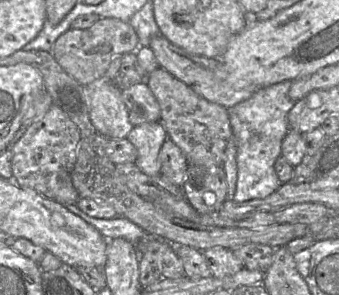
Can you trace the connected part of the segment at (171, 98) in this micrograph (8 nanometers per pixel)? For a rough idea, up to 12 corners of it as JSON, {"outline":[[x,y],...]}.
{"outline":[[161,66],[144,82],[188,165],[223,168],[228,109]]}

